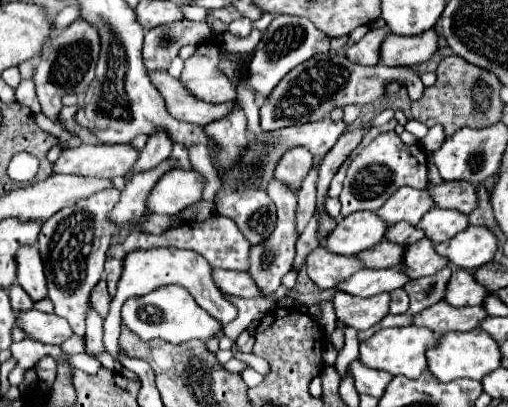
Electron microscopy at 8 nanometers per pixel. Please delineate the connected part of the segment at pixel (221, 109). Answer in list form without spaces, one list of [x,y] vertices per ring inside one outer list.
[[[150,73],[152,83],[156,85],[156,89],[160,89],[164,101],[166,101],[166,109],[172,117],[176,117],[178,121],[186,121],[186,123],[196,123],[196,125],[208,125],[212,121],[224,119],[228,117],[234,109],[238,109],[236,101],[228,101],[228,103],[206,103],[202,99],[198,99],[196,95],[192,95],[188,91],[188,87],[170,77],[168,73]]]

